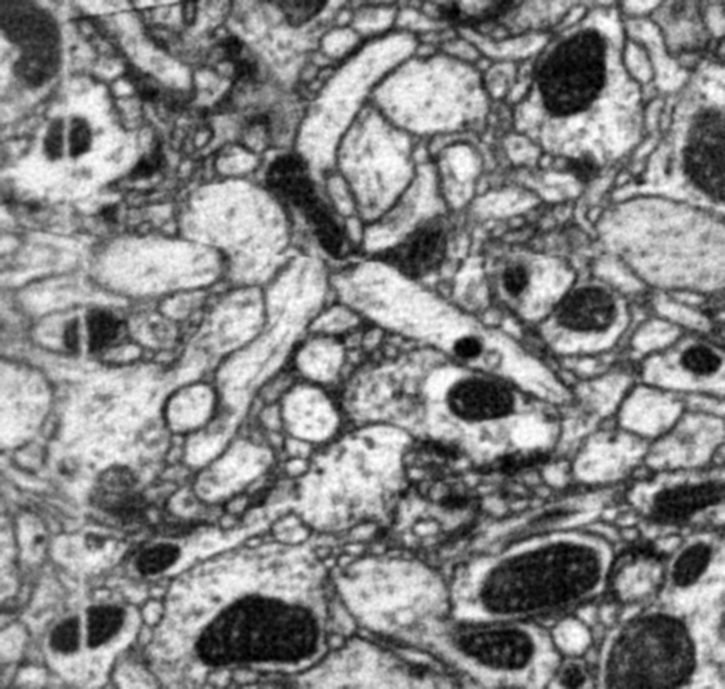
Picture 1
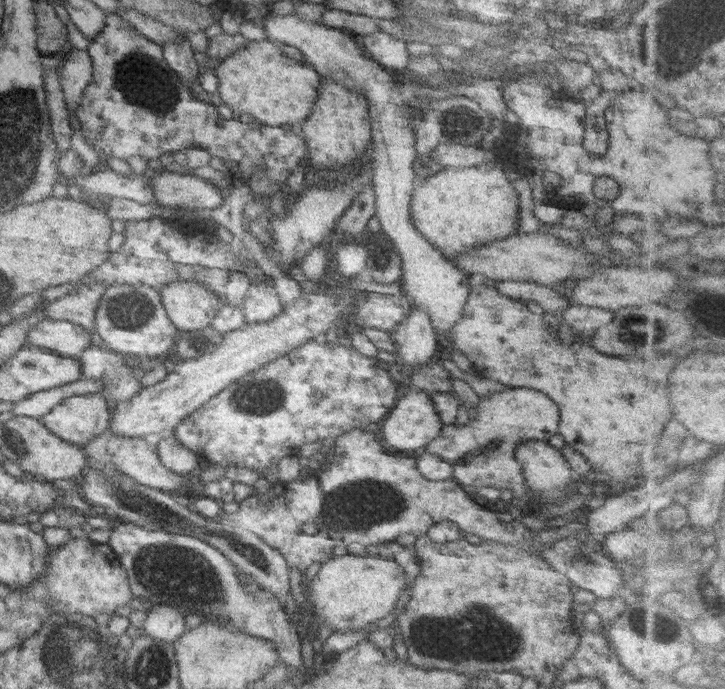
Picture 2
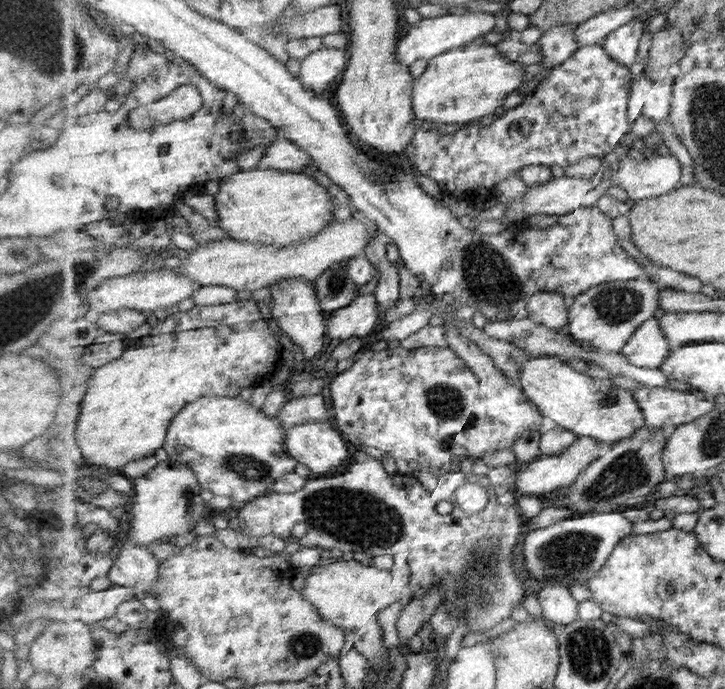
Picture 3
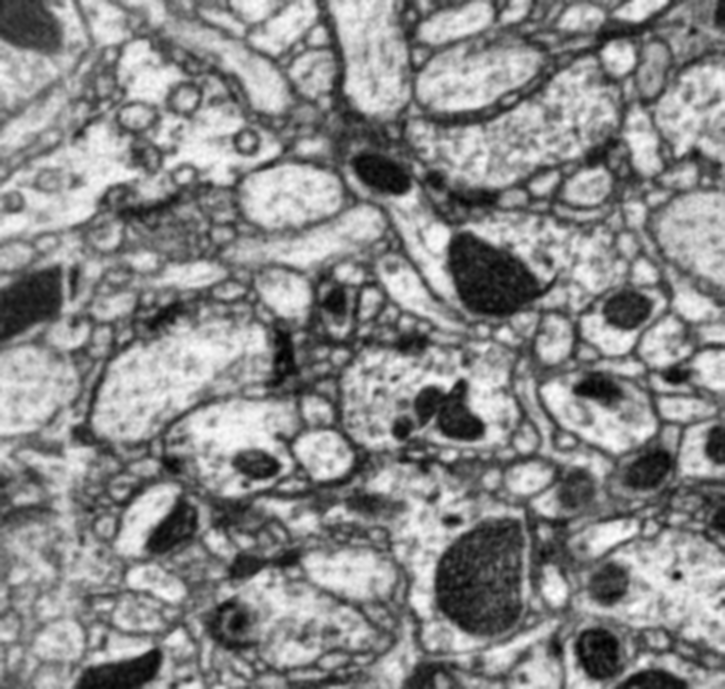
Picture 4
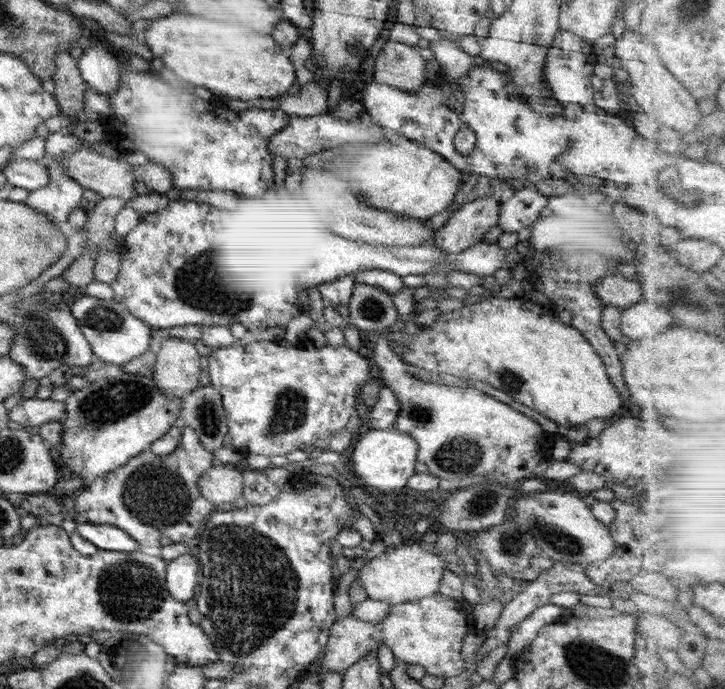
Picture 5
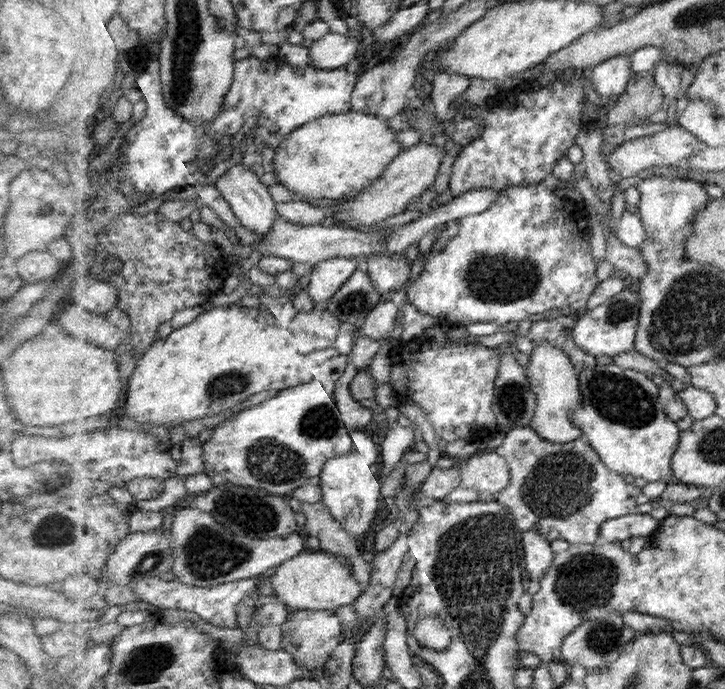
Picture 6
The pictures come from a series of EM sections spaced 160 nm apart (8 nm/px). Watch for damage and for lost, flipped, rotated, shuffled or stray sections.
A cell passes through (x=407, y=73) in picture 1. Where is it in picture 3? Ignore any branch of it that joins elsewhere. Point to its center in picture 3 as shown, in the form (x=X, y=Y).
(x=463, y=84)

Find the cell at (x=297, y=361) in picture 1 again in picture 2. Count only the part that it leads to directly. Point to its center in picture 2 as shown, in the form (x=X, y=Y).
(x=413, y=340)

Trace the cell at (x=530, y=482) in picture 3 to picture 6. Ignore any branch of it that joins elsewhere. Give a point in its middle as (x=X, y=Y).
(x=487, y=473)

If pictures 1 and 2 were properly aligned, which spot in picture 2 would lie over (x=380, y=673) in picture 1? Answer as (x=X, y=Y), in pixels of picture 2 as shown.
(x=352, y=673)

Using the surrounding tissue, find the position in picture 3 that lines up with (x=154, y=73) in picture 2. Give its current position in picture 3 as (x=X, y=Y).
(x=564, y=83)

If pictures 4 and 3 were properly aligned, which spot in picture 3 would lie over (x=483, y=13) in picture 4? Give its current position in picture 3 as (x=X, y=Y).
(x=485, y=15)

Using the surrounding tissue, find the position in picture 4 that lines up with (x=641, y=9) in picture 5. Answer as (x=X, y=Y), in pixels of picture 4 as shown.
(x=75, y=17)

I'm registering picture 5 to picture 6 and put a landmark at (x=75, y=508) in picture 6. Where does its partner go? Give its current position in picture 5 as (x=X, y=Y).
(x=655, y=497)

